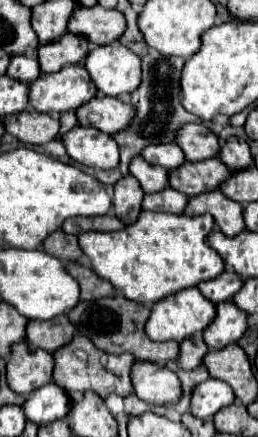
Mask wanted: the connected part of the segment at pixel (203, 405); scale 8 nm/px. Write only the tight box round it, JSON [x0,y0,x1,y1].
[190,378,234,418]

